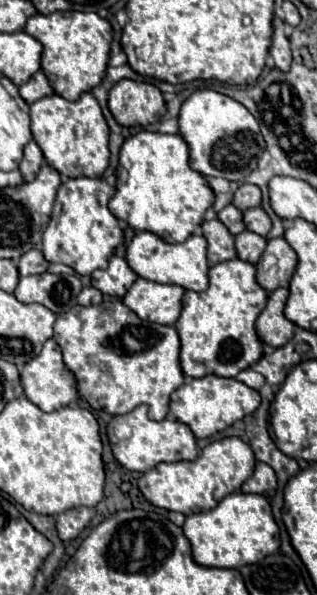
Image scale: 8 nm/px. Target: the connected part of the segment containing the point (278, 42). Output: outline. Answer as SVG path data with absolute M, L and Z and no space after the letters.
M275 18L273 20L275 32L273 32L273 46L271 46L271 58L275 60L275 68L281 72L287 72L291 66L291 48L289 48L289 40L283 32L283 20Z

